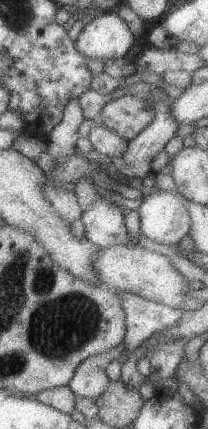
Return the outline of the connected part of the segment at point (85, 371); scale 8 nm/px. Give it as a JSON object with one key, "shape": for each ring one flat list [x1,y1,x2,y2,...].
{"shape":[[120,347,104,353,87,357,74,370,73,376,67,383,76,397,96,399,109,384,106,376,106,365,120,357]]}

